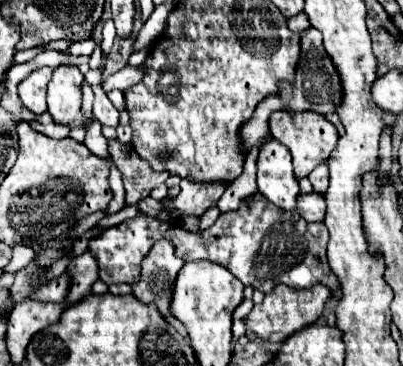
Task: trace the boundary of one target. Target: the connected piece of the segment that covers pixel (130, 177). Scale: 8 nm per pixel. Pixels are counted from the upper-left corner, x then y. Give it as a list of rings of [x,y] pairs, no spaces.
[[[109,141],[109,153],[113,163],[123,173],[127,205],[133,205],[139,199],[147,197],[157,185],[165,183],[165,179],[169,177],[167,173],[155,173],[147,161],[137,157],[137,153],[133,153],[131,145],[125,147],[119,141]]]

